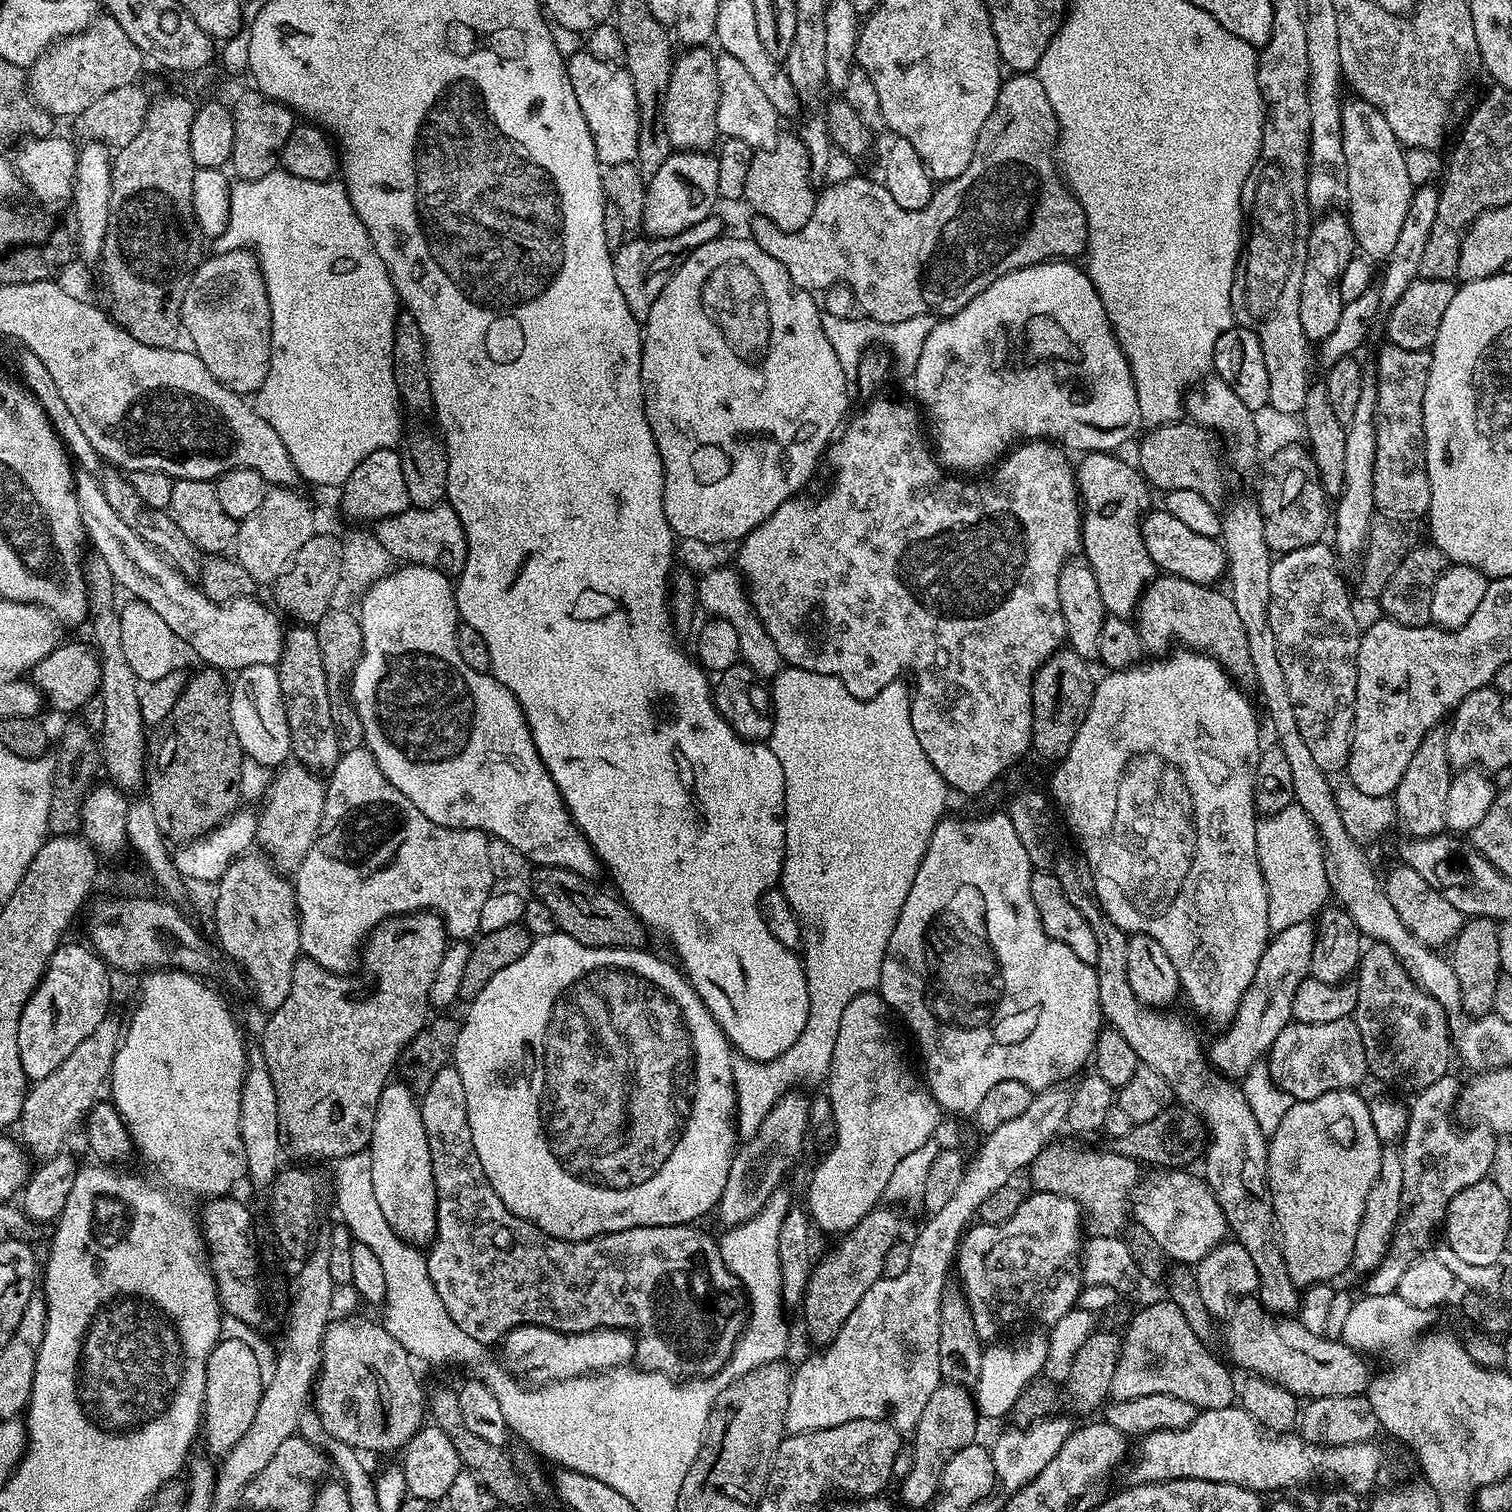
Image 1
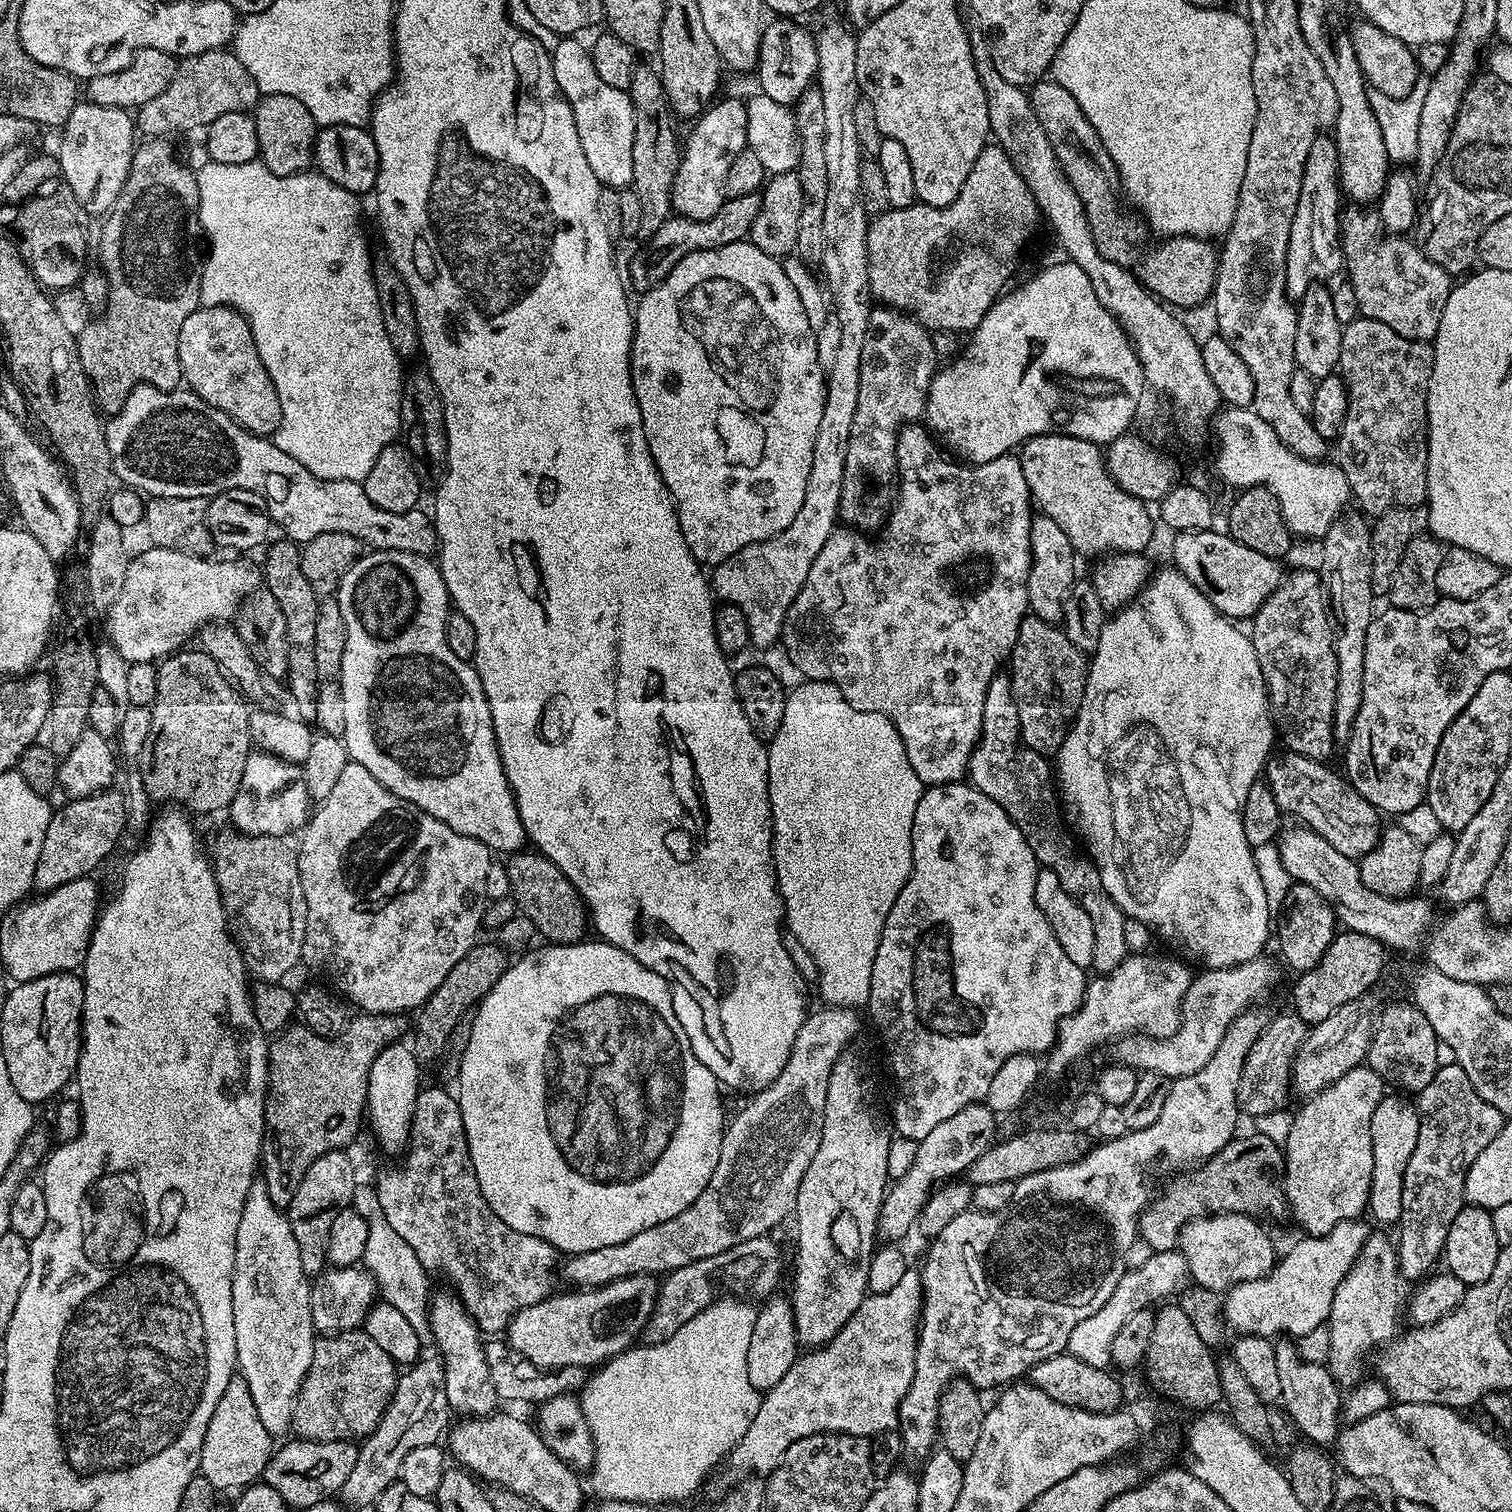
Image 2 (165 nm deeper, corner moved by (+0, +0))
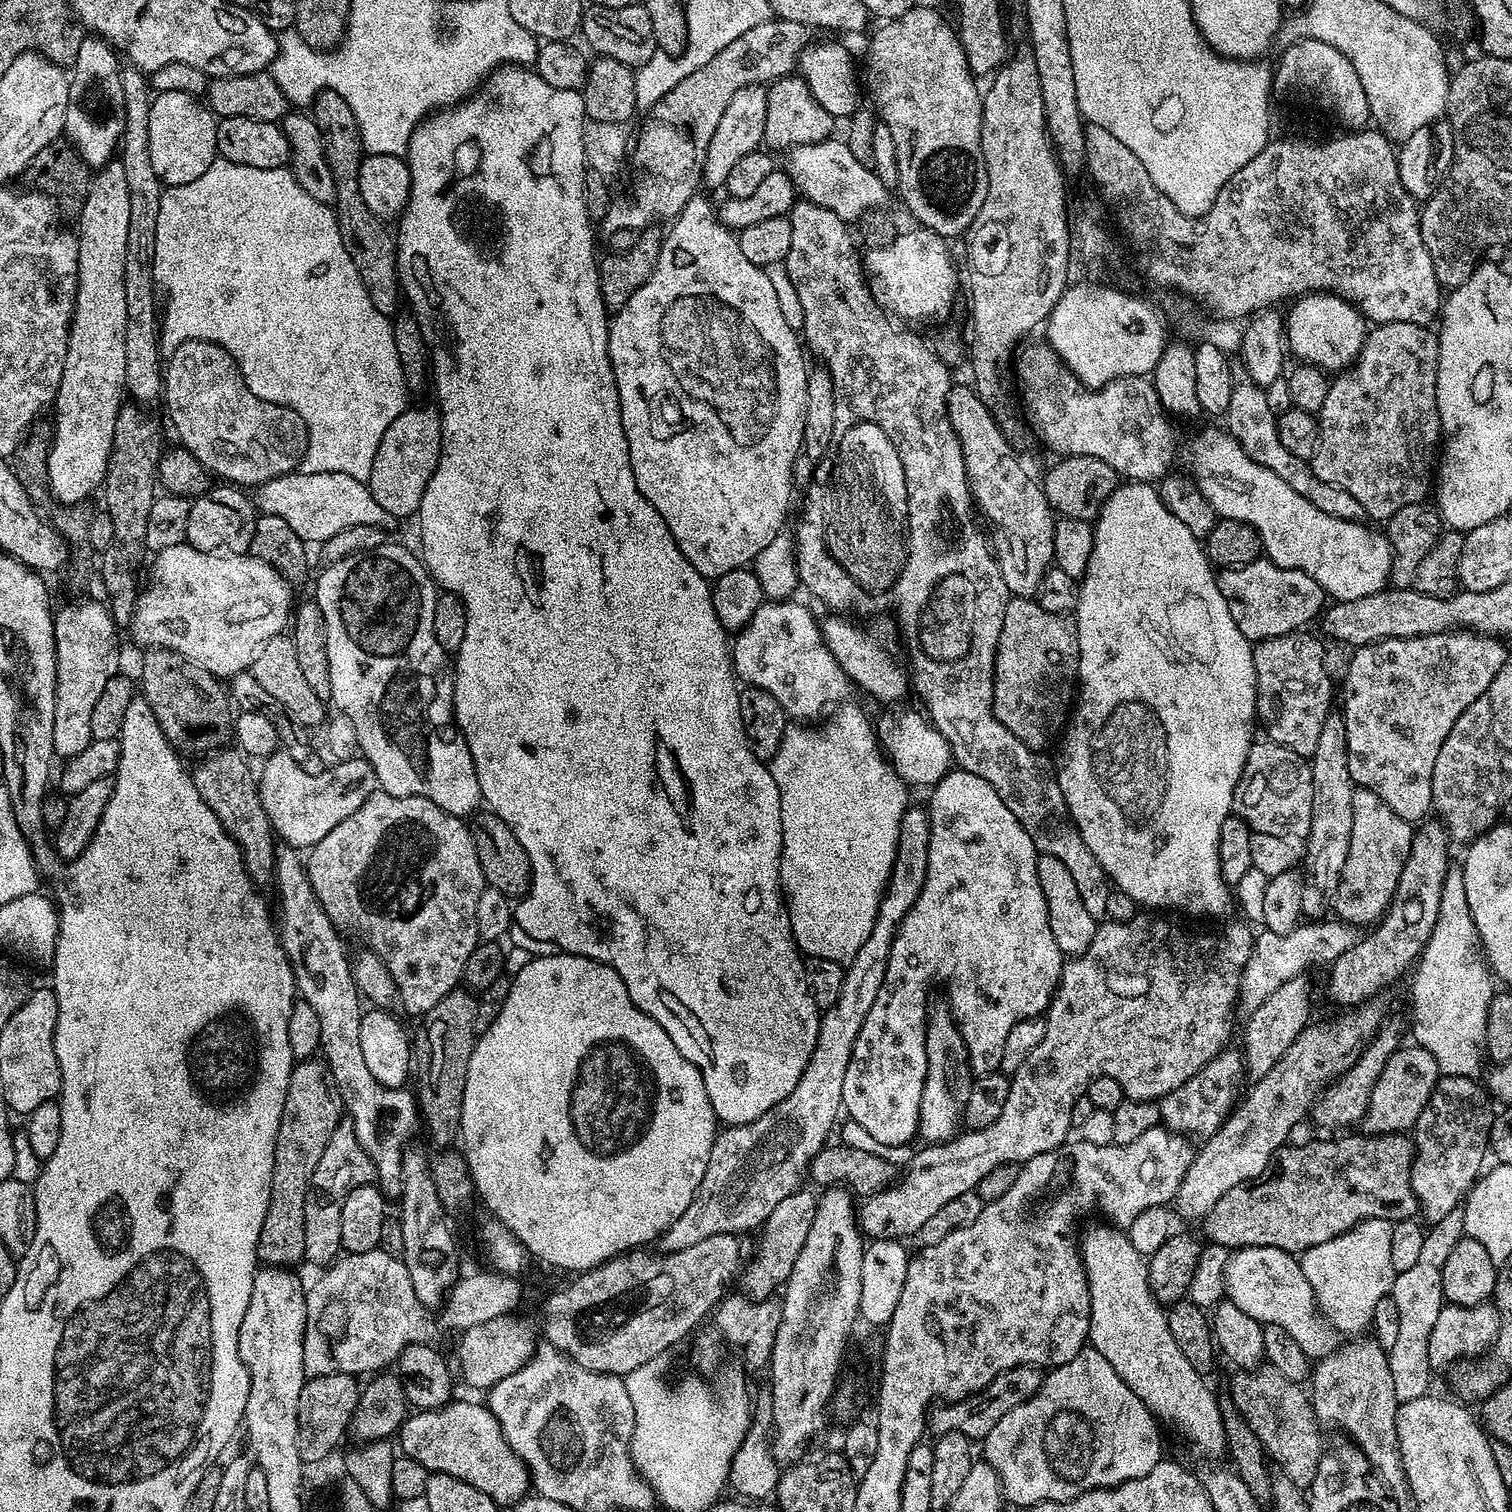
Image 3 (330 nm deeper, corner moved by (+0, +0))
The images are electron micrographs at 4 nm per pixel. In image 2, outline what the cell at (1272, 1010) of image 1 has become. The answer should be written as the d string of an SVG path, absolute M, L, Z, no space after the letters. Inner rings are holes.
M1245 1014L1240 1016L1228 1027L1222 1042L1218 1042L1218 1050L1214 1050L1214 1054L1210 1054L1210 1062L1206 1062L1197 1073L1172 1080L1170 1094L1166 1098L1166 1106L1162 1106L1162 1114L1158 1114L1158 1122L1154 1122L1154 1126L1146 1126L1146 1130L1138 1130L1137 1132L1128 1131L1127 1134L1120 1136L1117 1140L1104 1140L1100 1142L1100 1145L1097 1143L1095 1146L1090 1147L1080 1160L1072 1161L1066 1165L1054 1166L1053 1168L1042 1170L1040 1173L1032 1173L1028 1177L1020 1178L1016 1181L1016 1189L1012 1199L1015 1206L1006 1210L998 1210L997 1212L969 1210L958 1214L958 1218L954 1218L954 1222L950 1222L946 1226L946 1230L939 1232L929 1243L932 1245L928 1248L928 1257L924 1260L924 1268L921 1267L919 1269L920 1281L924 1287L924 1305L920 1307L920 1333L916 1336L914 1382L910 1386L910 1390L906 1392L906 1398L902 1398L900 1403L898 1431L904 1440L903 1455L907 1459L909 1456L910 1459L920 1462L933 1451L934 1445L938 1440L936 1419L938 1418L940 1396L953 1380L963 1378L971 1382L978 1390L996 1387L996 1389L999 1389L1001 1386L1011 1385L1013 1382L1019 1381L1025 1374L1028 1374L1036 1363L1063 1353L1068 1346L1070 1330L1074 1330L1074 1326L1078 1326L1078 1322L1090 1318L1090 1314L1102 1310L1104 1300L1100 1298L1092 1300L1096 1296L1096 1291L1100 1288L1100 1283L1104 1280L1104 1232L1102 1229L1096 1228L1096 1224L1108 1224L1108 1281L1106 1282L1106 1288L1108 1292L1113 1292L1118 1287L1118 1282L1124 1277L1126 1257L1130 1246L1138 1238L1140 1215L1144 1213L1145 1208L1151 1205L1157 1195L1158 1187L1156 1188L1156 1183L1163 1176L1169 1175L1168 1177L1171 1177L1181 1170L1191 1169L1193 1166L1208 1160L1218 1150L1224 1149L1232 1139L1235 1139L1238 1132L1238 1129L1236 1129L1238 1118L1240 1119L1237 1090L1242 1078L1242 1070L1246 1066L1246 1058L1250 1054L1254 1042L1258 1042L1266 1023L1265 1017L1252 1015ZM1028 1204L1076 1204L1076 1220L1071 1220L1060 1208L1048 1208L1045 1212L1035 1212Z

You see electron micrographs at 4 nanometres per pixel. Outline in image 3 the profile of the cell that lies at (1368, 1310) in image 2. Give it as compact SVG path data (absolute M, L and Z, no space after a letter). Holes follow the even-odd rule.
M1356 1338L1353 1344L1341 1343L1329 1356L1315 1361L1310 1377L1310 1399L1317 1420L1333 1424L1345 1432L1347 1439L1366 1454L1373 1469L1390 1489L1390 1495L1402 1510L1413 1507L1404 1477L1396 1434L1395 1379L1385 1345L1376 1340Z

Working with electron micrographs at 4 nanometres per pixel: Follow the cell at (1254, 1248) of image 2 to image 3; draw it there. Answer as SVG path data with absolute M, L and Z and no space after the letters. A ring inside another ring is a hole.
M1270 1246L1235 1249L1224 1267L1222 1288L1238 1310L1250 1314L1259 1324L1282 1326L1311 1361L1329 1356L1338 1346L1338 1332L1317 1311L1314 1290L1303 1274L1301 1261L1293 1253Z

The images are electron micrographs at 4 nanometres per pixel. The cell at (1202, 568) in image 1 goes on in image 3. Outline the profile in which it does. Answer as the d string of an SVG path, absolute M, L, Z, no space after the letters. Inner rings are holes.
M1261 558L1238 568L1223 569L1216 577L1216 585L1226 598L1230 618L1250 642L1259 642L1299 632L1312 619L1321 615L1326 593L1310 574L1293 568L1283 568L1273 560Z

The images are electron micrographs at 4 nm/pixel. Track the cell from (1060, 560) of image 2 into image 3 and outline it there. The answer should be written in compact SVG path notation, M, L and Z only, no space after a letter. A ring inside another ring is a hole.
M953 383L949 387L948 421L956 431L964 455L971 499L976 499L981 514L992 523L990 544L1008 591L1012 596L1035 597L1044 573L1054 564L1052 551L1057 517L1044 497L1044 489L1037 481L1035 484L1016 461L1003 427L969 385L967 388Z

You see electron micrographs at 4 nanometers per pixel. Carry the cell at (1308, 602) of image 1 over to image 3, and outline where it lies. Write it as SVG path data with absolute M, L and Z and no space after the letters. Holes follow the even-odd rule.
M1301 630L1299 632L1291 632L1285 636L1279 636L1278 638L1259 641L1252 649L1252 657L1254 658L1254 670L1256 671L1256 711L1262 724L1264 720L1264 728L1268 731L1266 733L1267 739L1294 750L1294 754L1311 758L1314 754L1314 746L1318 746L1318 737L1322 734L1322 722L1326 722L1328 713L1333 711L1334 704L1332 704L1332 680L1328 677L1327 666L1324 665L1324 648L1314 637L1307 636L1306 633L1307 631Z

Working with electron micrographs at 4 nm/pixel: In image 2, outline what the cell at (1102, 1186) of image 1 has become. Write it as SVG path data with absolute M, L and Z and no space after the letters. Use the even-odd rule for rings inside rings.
M1259 1134L1237 1135L1224 1149L1218 1150L1208 1160L1193 1167L1187 1174L1180 1174L1171 1181L1168 1192L1161 1191L1151 1205L1140 1215L1139 1235L1151 1246L1153 1252L1171 1252L1177 1247L1180 1231L1185 1224L1199 1216L1215 1216L1217 1212L1233 1212L1253 1218L1285 1215L1284 1199L1284 1153L1281 1145L1270 1142L1270 1138Z

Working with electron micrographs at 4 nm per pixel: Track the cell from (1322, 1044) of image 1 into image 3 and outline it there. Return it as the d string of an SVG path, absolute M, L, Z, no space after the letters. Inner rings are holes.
M1232 1051L1220 1052L1194 1077L1159 1099L1160 1119L1165 1127L1192 1138L1210 1137L1222 1127L1237 1103L1236 1091L1240 1088L1240 1079L1246 1076L1243 1055L1239 1051Z

